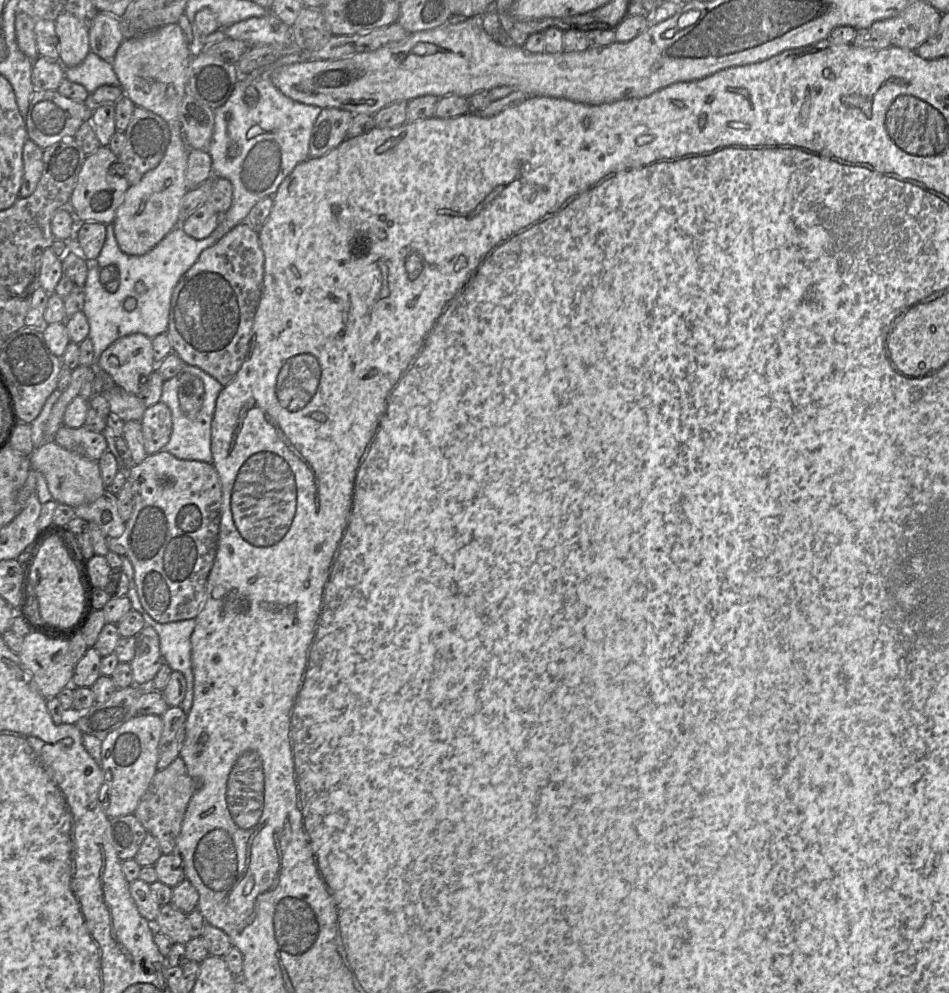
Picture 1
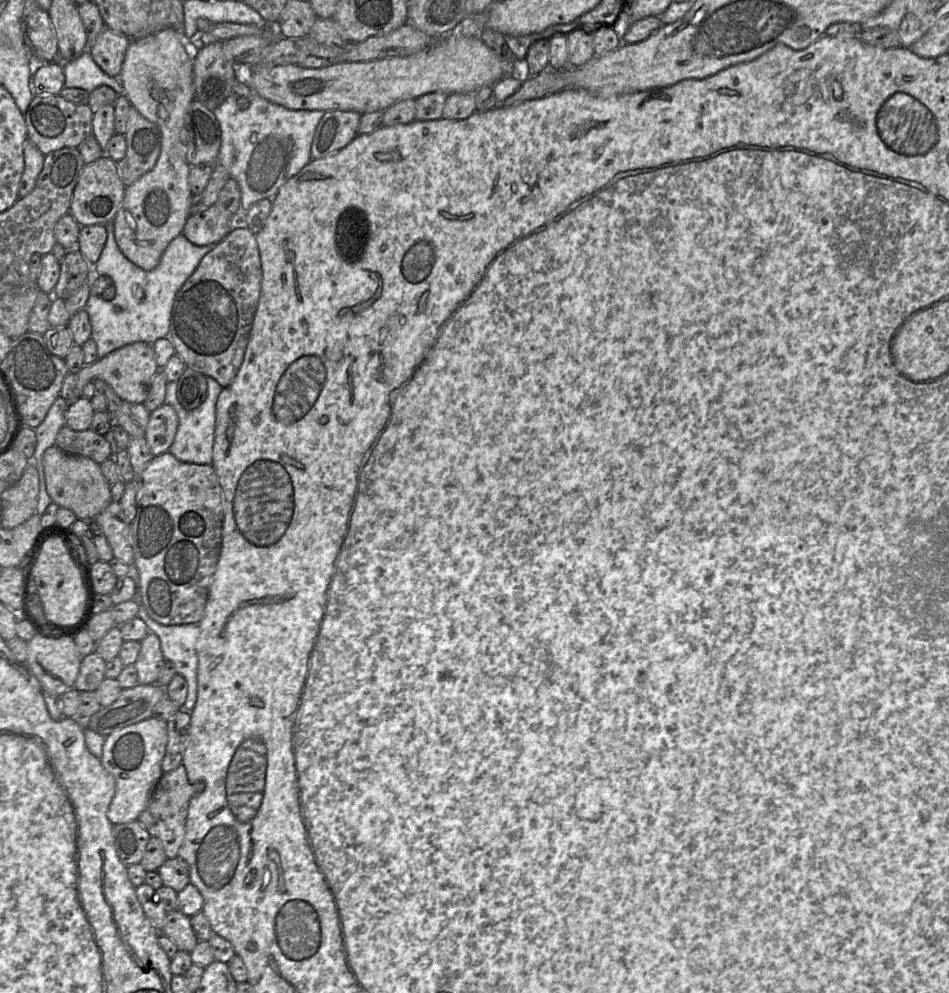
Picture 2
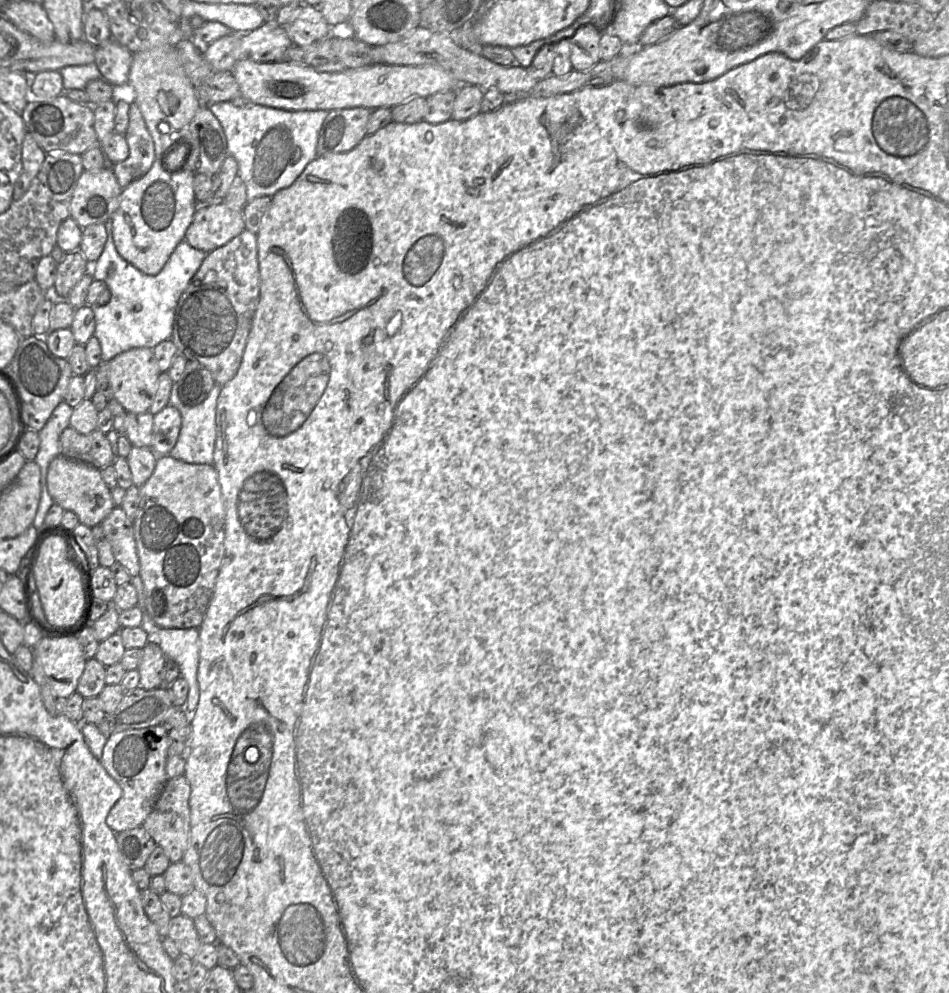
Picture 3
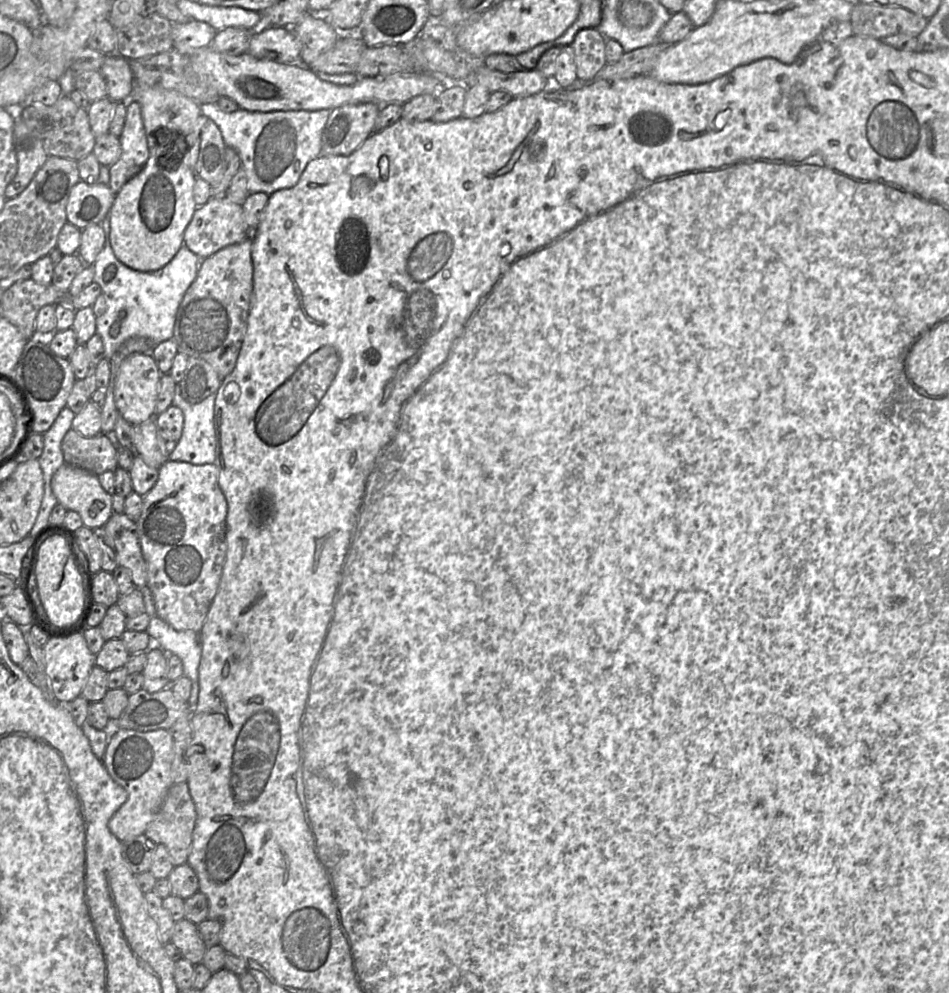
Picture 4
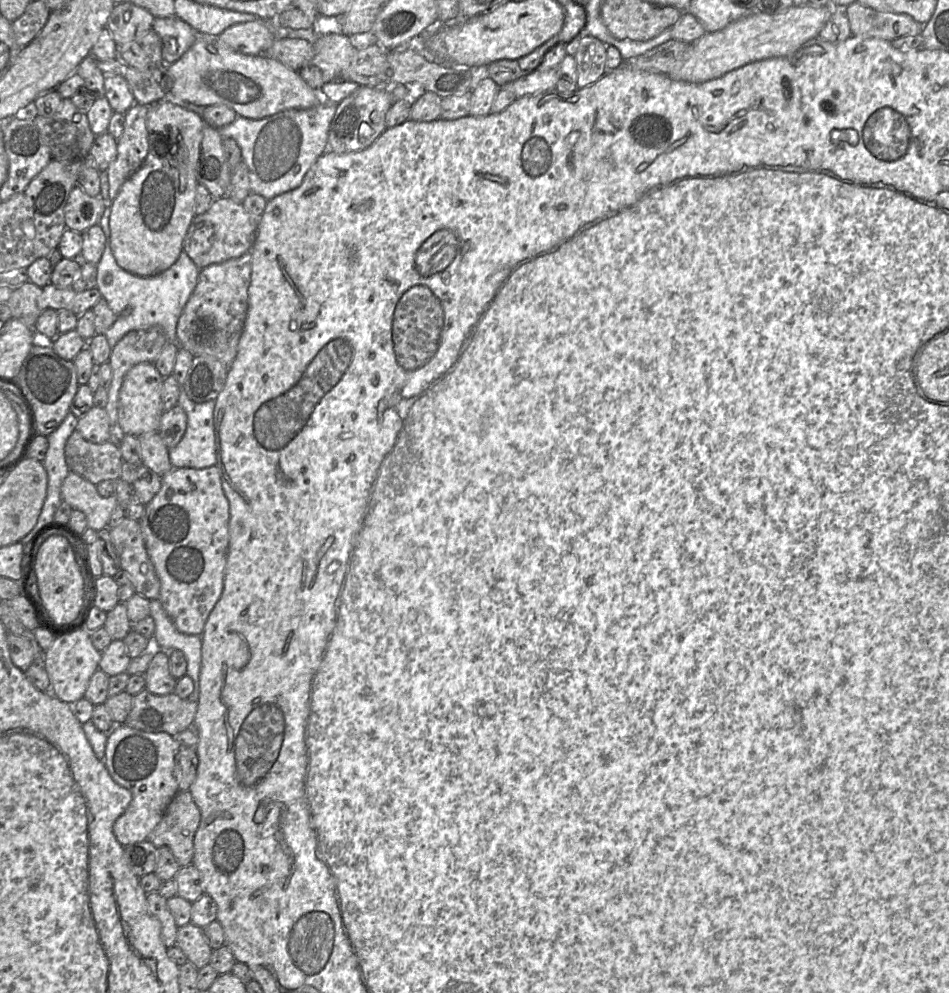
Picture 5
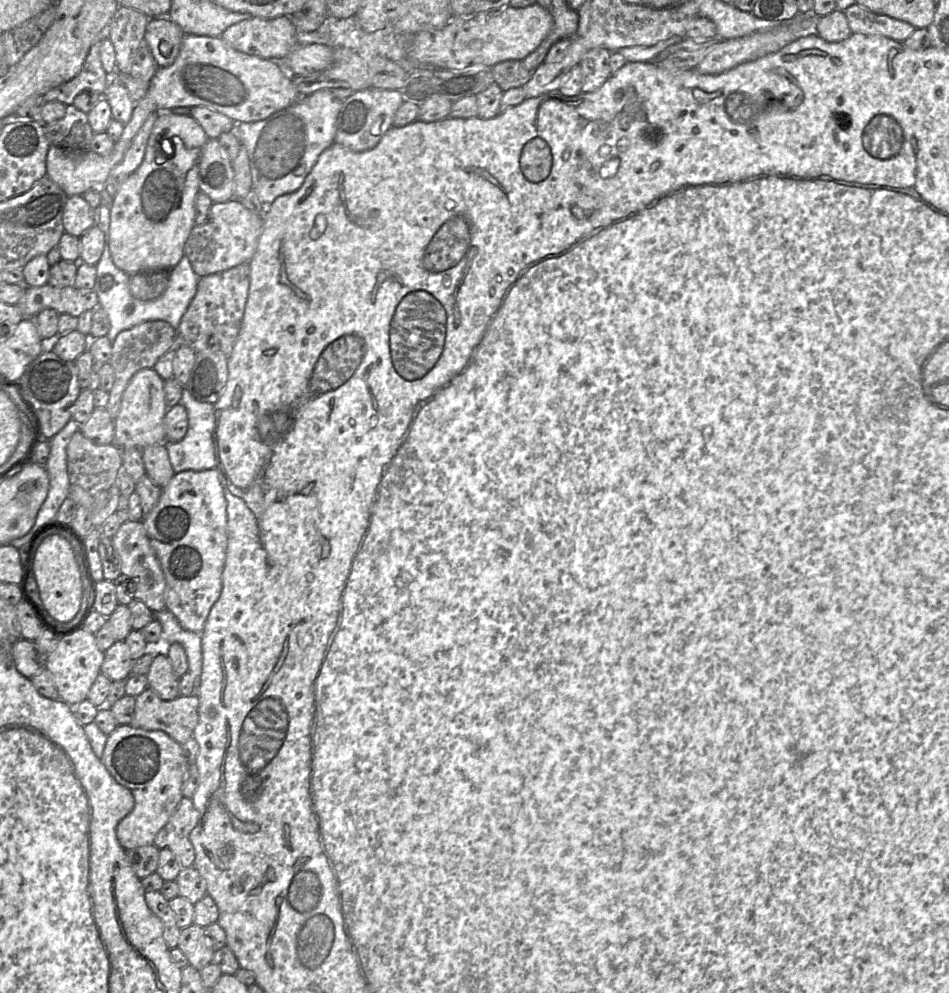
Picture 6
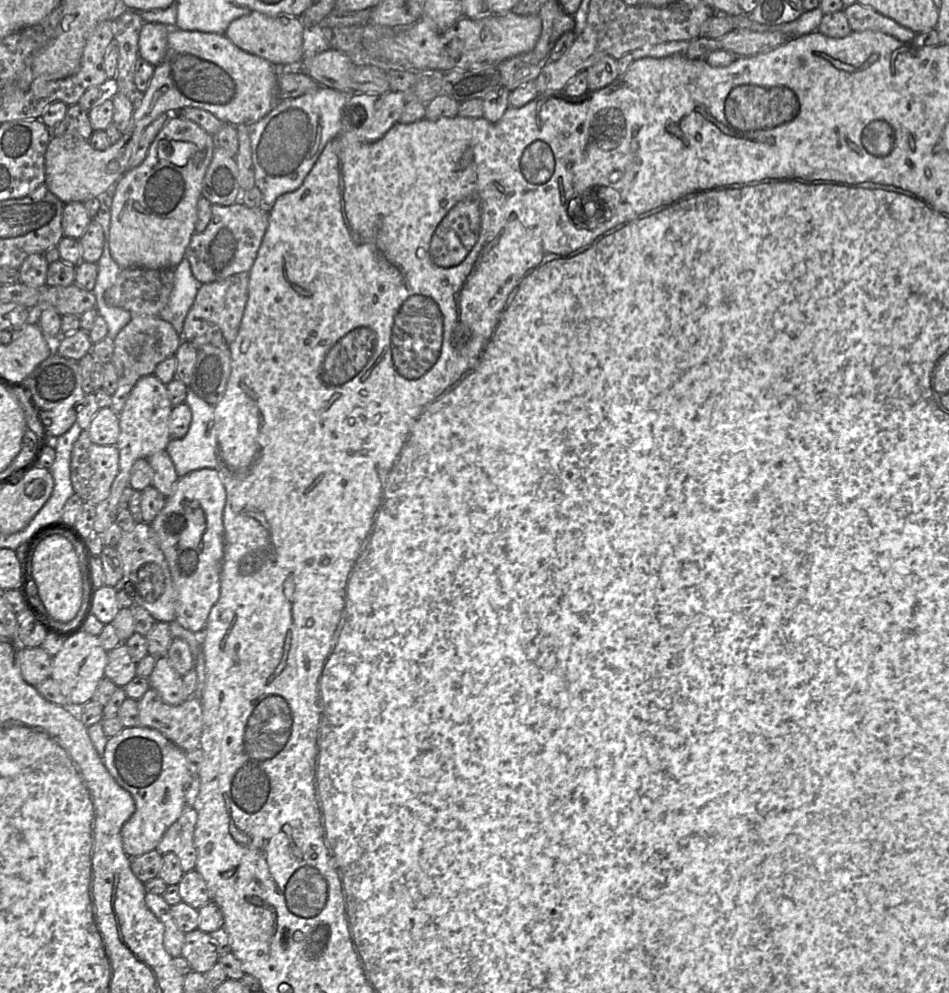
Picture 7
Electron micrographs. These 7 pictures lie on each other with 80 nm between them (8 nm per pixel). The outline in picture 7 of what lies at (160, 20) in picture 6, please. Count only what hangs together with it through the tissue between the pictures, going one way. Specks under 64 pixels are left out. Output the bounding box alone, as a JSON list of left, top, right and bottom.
[139,22,176,67]

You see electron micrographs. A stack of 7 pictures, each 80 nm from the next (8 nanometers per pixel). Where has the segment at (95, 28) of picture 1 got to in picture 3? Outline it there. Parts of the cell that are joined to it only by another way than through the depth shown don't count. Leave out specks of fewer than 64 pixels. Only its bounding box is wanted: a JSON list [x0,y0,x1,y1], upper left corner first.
[95,39,133,87]

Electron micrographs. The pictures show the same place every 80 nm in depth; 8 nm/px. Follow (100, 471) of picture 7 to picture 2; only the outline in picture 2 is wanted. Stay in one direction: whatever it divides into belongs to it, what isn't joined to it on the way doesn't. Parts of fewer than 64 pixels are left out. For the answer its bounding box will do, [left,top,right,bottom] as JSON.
[55,425,113,464]

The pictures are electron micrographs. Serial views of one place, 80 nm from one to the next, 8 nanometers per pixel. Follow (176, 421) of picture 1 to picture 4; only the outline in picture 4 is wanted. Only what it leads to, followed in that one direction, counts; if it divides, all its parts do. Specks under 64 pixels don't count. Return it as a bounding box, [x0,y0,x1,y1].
[169,383,216,465]

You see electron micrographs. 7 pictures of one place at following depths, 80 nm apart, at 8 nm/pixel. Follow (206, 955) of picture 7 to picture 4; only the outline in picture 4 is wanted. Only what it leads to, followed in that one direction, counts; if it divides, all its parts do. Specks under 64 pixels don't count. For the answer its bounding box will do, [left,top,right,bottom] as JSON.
[171,919,207,965]

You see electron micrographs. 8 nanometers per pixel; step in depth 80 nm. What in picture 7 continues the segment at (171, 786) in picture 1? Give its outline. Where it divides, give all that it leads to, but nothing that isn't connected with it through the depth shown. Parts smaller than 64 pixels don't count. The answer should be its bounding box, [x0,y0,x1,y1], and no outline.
[156,805,197,873]

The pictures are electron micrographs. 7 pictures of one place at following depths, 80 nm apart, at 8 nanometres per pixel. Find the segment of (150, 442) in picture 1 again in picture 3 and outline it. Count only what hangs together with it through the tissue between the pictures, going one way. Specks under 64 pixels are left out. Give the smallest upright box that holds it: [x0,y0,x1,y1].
[150,405,181,456]

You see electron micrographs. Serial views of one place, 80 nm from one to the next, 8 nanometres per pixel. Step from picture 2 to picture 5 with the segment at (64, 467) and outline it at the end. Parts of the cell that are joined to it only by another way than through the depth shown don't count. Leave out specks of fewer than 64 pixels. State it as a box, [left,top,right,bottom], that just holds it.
[61,471,116,531]

